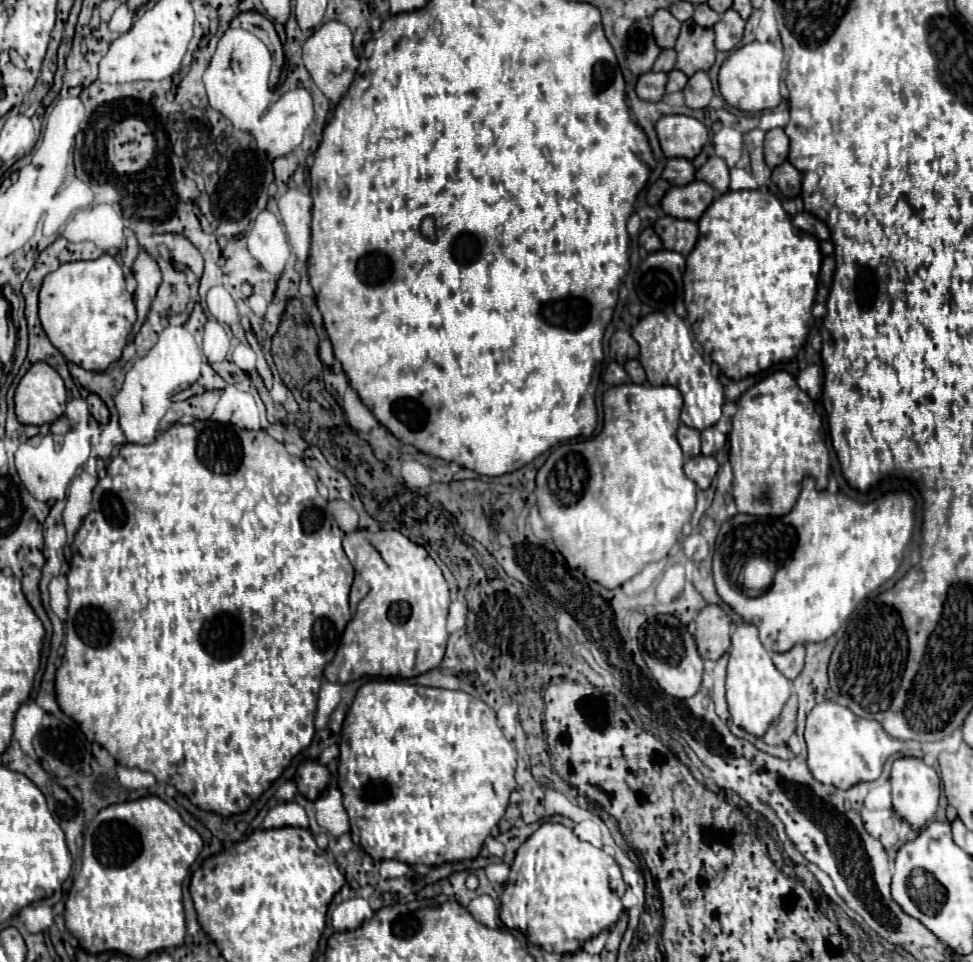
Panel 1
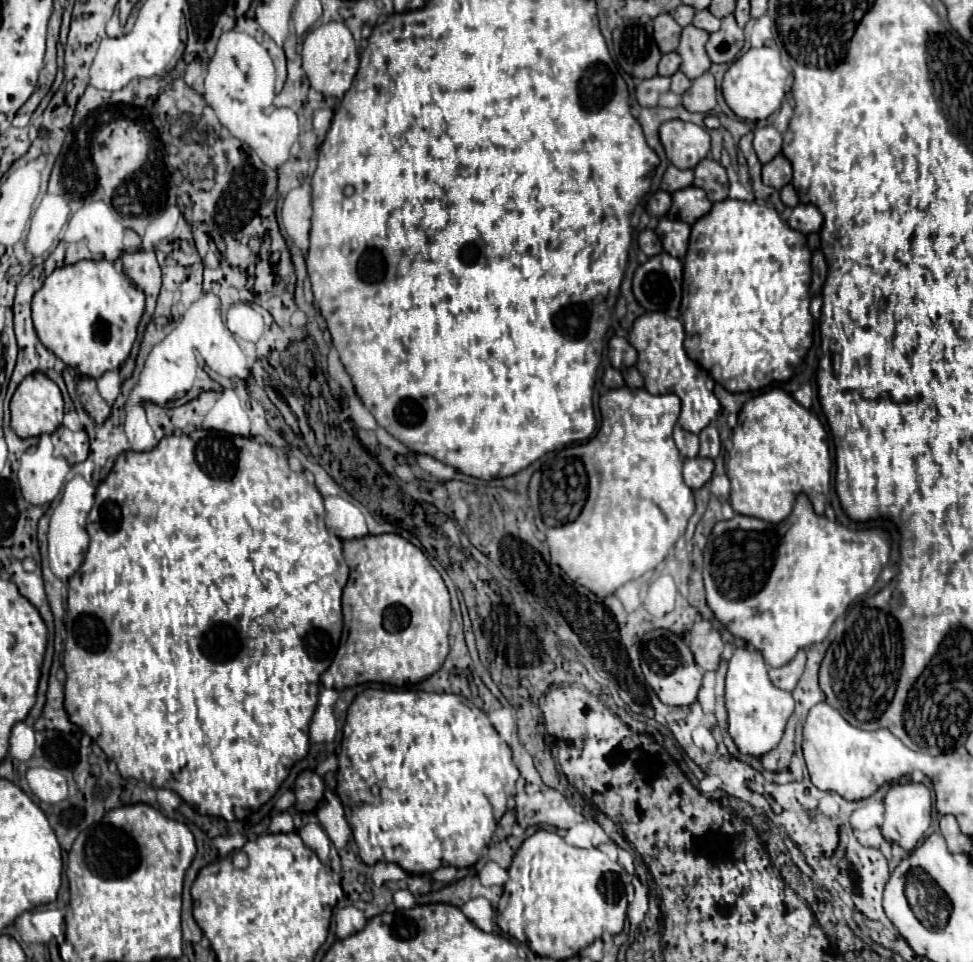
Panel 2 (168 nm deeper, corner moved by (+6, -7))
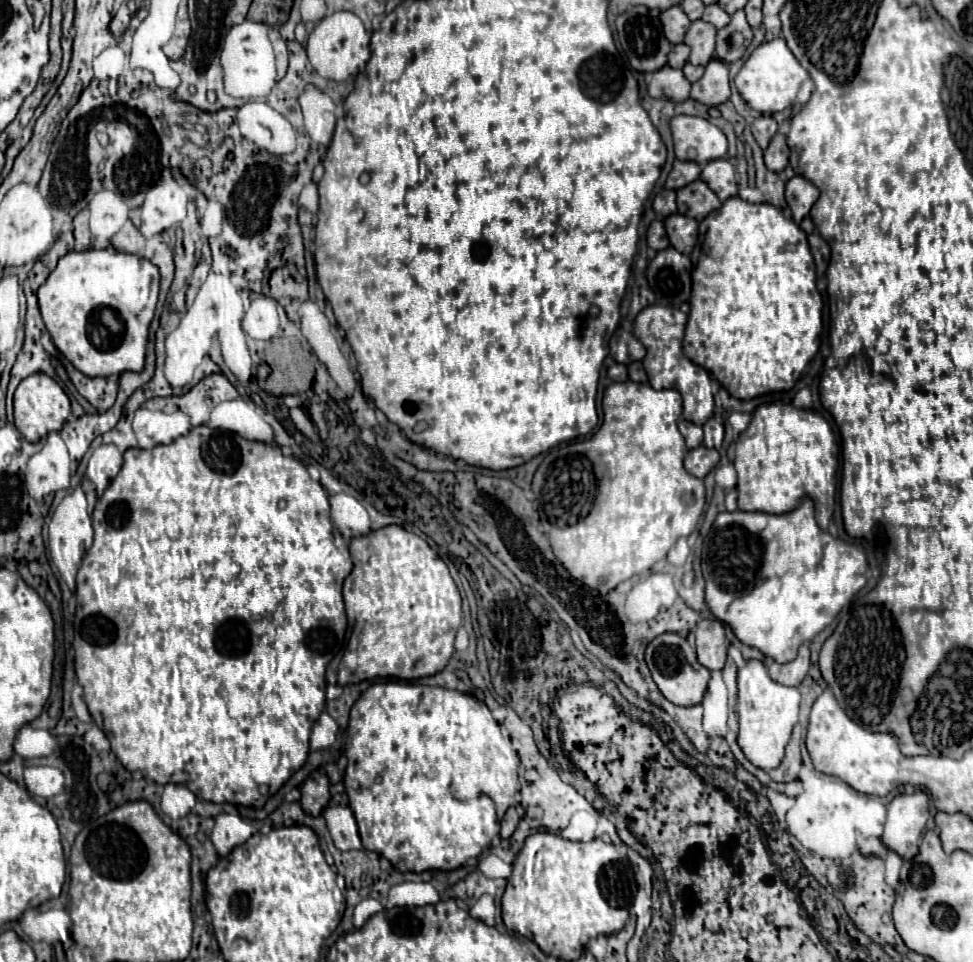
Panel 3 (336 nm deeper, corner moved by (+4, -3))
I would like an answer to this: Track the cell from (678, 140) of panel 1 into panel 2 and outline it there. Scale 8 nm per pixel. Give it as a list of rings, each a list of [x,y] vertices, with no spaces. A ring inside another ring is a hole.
[[[669,120],[661,124],[659,136],[669,162],[681,170],[695,168],[711,150],[711,136],[693,122]]]

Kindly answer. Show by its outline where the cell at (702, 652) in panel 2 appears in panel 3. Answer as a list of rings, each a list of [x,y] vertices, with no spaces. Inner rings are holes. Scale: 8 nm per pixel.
[[[701,620],[695,628],[697,660],[709,670],[721,670],[727,658],[725,628],[719,620]]]

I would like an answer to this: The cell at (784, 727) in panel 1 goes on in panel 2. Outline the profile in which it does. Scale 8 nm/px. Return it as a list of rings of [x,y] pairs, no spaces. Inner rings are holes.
[[[791,716],[789,722],[787,722],[787,728],[785,728],[785,734],[783,734],[783,740],[779,742],[779,746],[773,750],[773,752],[767,752],[763,758],[761,758],[761,764],[767,772],[783,772],[789,768],[789,762],[791,762],[791,756],[795,752],[795,722],[797,718]]]

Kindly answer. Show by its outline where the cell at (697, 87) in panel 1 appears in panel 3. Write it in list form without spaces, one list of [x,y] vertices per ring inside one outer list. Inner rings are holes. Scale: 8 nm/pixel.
[[[711,60],[705,66],[705,74],[691,86],[691,100],[705,106],[719,106],[731,96],[729,72],[721,60]]]

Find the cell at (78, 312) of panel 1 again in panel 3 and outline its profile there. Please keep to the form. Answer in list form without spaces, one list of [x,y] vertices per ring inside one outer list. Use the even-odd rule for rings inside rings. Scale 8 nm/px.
[[[113,248],[69,252],[51,272],[47,282],[39,288],[37,300],[43,322],[53,338],[53,344],[63,356],[85,376],[111,376],[121,372],[141,372],[145,362],[145,346],[149,322],[153,320],[159,294],[159,270],[149,260],[123,254]]]

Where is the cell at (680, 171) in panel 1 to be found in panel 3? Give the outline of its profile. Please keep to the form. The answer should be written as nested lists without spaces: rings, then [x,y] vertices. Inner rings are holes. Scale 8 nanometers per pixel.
[[[675,160],[675,162],[673,162],[673,170],[671,170],[669,176],[667,176],[665,188],[679,190],[679,188],[691,184],[693,180],[697,180],[699,174],[701,174],[699,164],[695,164],[695,162],[681,162],[681,160]]]

